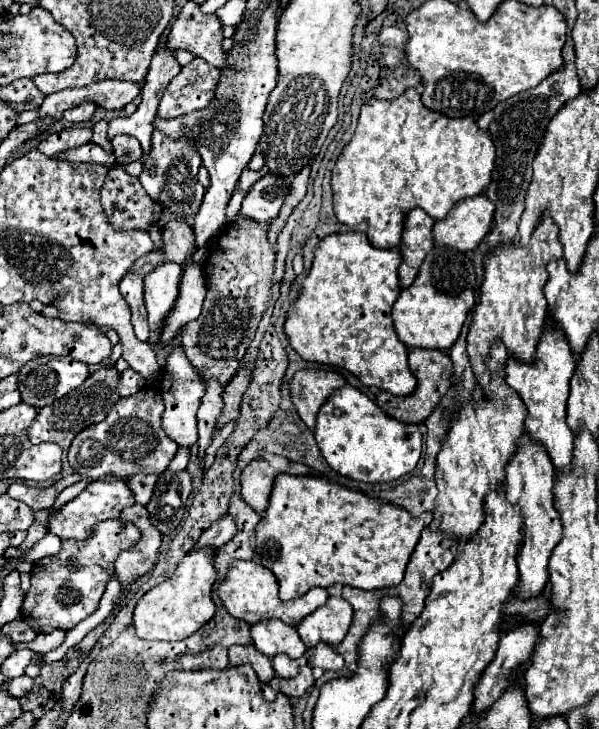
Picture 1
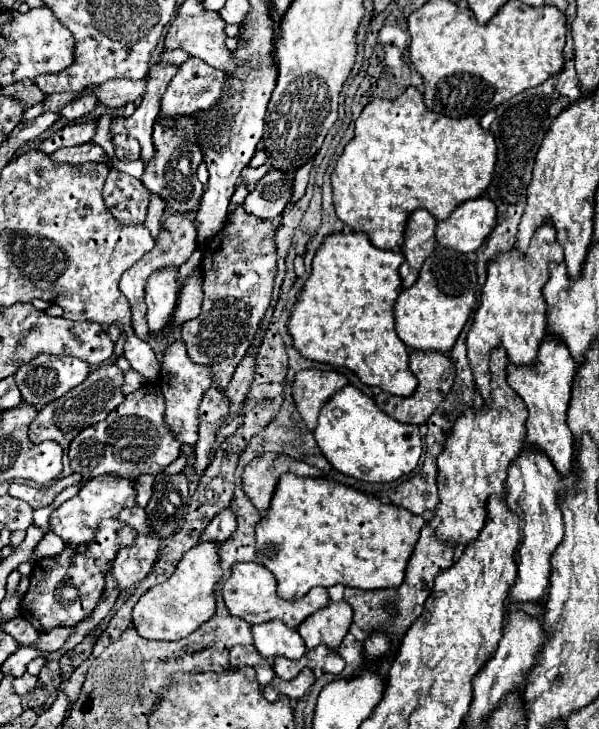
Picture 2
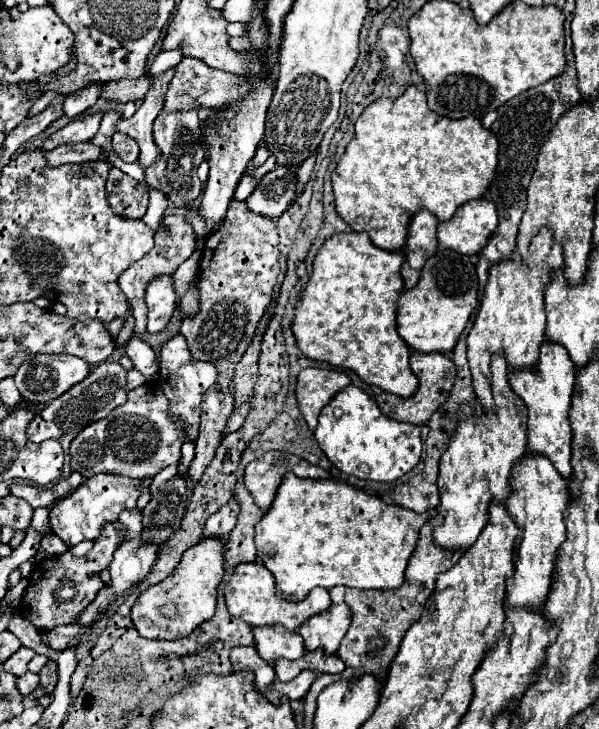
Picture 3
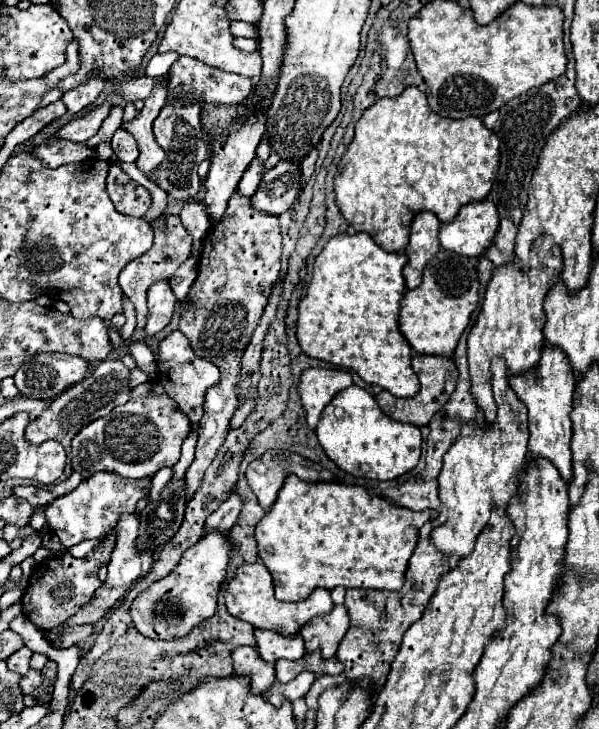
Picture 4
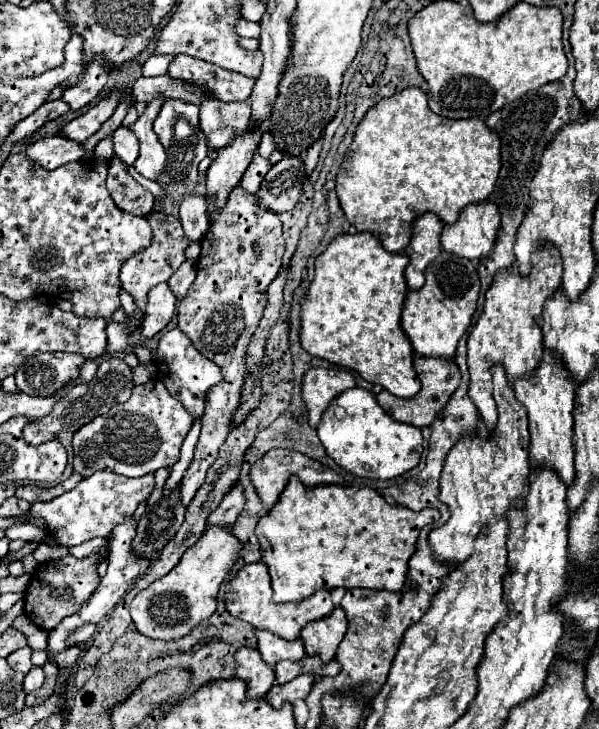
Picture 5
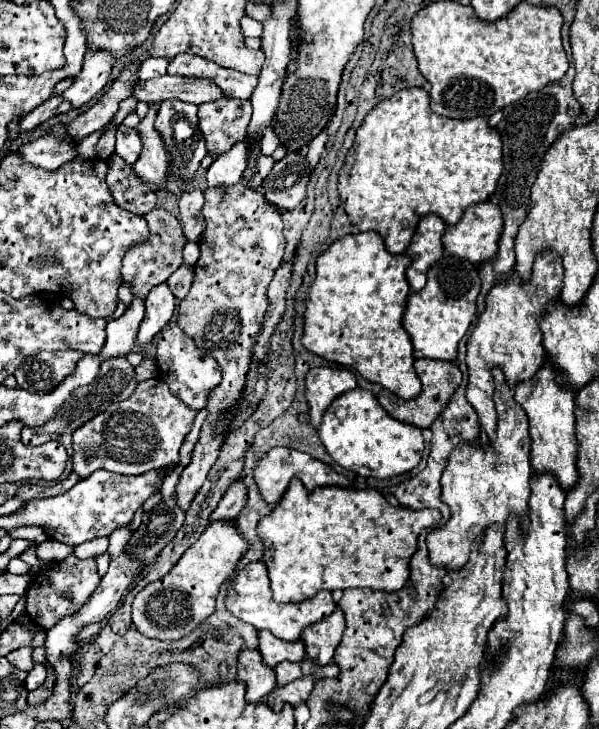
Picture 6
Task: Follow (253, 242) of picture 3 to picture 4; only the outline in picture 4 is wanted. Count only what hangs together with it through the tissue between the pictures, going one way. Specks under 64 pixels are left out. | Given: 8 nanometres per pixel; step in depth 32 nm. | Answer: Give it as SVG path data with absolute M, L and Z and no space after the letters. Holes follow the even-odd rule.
M238 190L228 200L228 208L226 208L224 216L212 224L212 228L208 230L208 236L204 236L202 242L204 244L202 244L202 254L198 260L198 278L190 286L186 300L182 300L182 304L180 304L180 332L188 336L190 346L194 348L194 352L198 356L214 362L220 368L222 380L216 386L212 386L204 396L204 416L200 420L200 430L198 430L200 438L196 444L196 458L184 476L186 500L190 500L194 496L196 488L200 486L200 480L204 478L206 468L212 464L218 448L224 444L226 434L230 432L230 428L228 428L230 418L234 416L234 412L238 408L238 382L240 382L242 356L244 356L244 350L252 338L252 332L254 332L256 324L260 322L260 316L268 304L270 288L280 276L280 256L282 256L282 236L280 236L278 218L268 216L268 212L256 212L256 208L252 208L250 198L242 196Z

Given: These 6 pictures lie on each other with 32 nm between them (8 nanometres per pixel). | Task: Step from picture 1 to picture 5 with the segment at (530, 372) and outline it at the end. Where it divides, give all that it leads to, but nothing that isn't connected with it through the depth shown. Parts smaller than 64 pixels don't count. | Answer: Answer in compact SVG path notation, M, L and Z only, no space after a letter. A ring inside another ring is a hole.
M544 352L540 366L530 374L530 378L514 380L512 388L516 392L516 400L528 410L530 420L530 464L534 468L550 466L558 478L570 486L576 480L574 470L574 384L568 380L568 372L564 372L560 360L552 356L552 352Z

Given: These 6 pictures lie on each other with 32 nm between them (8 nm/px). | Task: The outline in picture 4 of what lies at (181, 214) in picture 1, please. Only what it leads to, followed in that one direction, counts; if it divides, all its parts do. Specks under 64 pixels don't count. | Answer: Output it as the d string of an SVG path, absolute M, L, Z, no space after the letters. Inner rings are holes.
M166 104L160 110L158 118L154 120L154 134L156 134L158 144L164 148L166 158L160 164L160 168L154 172L152 180L162 190L166 190L168 200L172 200L172 202L184 202L184 200L194 198L200 190L200 178L198 178L196 170L198 170L198 164L208 156L208 150L206 150L208 142L204 138L202 126L200 126L200 106L198 104ZM178 122L184 122L188 126L186 136L180 136L176 132Z

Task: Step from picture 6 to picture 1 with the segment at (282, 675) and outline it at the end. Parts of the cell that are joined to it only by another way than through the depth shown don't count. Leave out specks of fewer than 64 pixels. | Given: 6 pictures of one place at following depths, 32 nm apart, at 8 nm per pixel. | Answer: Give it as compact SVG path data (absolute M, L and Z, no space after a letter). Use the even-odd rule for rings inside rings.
M282 654L274 656L272 664L274 664L274 670L280 678L292 678L298 674L298 668L300 668L300 660L292 660L292 658L282 656Z

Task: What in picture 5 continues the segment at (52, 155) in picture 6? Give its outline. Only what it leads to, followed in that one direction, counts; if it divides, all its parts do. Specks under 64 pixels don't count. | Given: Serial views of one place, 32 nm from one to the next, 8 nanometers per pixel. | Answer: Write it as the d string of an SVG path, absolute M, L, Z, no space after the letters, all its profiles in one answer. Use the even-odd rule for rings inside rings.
M50 136L50 138L42 138L26 146L24 154L28 156L28 160L40 164L42 168L56 170L62 164L80 160L84 156L84 150L78 142L72 142L60 136Z

